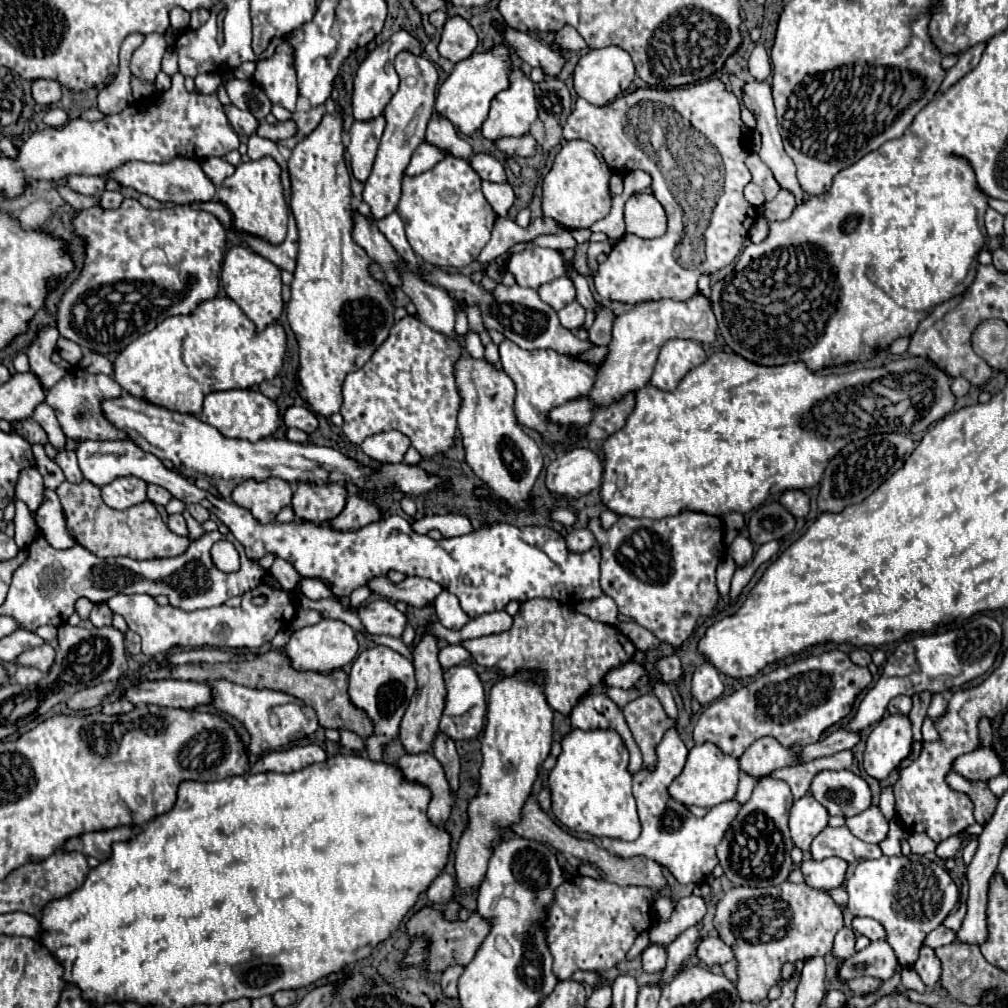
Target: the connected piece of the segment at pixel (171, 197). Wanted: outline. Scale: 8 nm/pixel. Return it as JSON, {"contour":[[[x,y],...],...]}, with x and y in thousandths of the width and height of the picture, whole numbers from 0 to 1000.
{"contour":[[[174,156],[168,162],[142,162],[142,160],[126,160],[120,168],[112,168],[102,178],[114,178],[122,186],[130,186],[138,191],[144,191],[162,201],[193,201],[193,199],[209,199],[213,197],[213,184],[199,170],[197,162],[184,156]]]}

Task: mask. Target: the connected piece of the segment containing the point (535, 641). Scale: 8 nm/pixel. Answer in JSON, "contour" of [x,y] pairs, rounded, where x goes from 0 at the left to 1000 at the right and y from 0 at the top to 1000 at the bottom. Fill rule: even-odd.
{"contour":[[[549,594],[519,596],[505,626],[467,634],[457,640],[465,644],[475,660],[491,662],[501,670],[507,670],[513,664],[539,666],[541,670],[537,676],[541,678],[543,695],[559,709],[564,709],[586,682],[594,680],[608,662],[626,656],[632,646],[628,638],[608,620],[588,616],[572,606],[564,606],[563,600]]]}

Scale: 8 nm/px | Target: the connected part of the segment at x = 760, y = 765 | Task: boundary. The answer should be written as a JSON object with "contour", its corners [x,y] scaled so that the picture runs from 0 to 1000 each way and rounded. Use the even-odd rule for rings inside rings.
{"contour":[[[755,731],[733,751],[733,763],[745,771],[757,771],[769,763],[793,757],[791,747],[795,741],[779,743],[767,731]]]}

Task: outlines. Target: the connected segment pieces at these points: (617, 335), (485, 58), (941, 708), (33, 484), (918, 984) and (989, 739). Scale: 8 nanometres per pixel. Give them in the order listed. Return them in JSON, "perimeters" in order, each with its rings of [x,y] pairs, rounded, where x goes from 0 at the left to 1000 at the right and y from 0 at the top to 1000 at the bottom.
{"perimeters":[[[[691,291],[682,299],[670,299],[670,297],[654,297],[654,299],[642,299],[636,301],[632,307],[618,311],[610,316],[608,322],[608,336],[604,340],[604,352],[600,354],[598,362],[592,368],[590,382],[584,390],[584,394],[564,398],[564,402],[551,404],[545,410],[545,416],[557,422],[564,424],[566,438],[572,438],[576,432],[574,428],[568,428],[566,424],[576,424],[586,418],[586,404],[588,402],[606,402],[608,398],[616,396],[622,388],[632,388],[638,382],[644,380],[654,346],[664,336],[686,336],[695,340],[707,340],[711,334],[711,316],[705,309],[705,299]]],[[[493,45],[487,53],[469,53],[461,61],[451,63],[449,72],[438,82],[432,94],[432,110],[438,116],[445,118],[455,132],[469,134],[471,130],[475,130],[477,122],[481,120],[487,98],[495,90],[505,86],[505,76],[503,76],[505,70],[507,70],[507,63],[505,63],[503,45]]],[[[930,688],[930,689],[926,689],[926,695],[924,695],[924,699],[922,699],[920,709],[922,709],[922,713],[928,717],[930,711],[936,711],[936,709],[938,709],[938,703],[939,703],[939,693]]],[[[35,463],[23,465],[21,473],[17,475],[17,495],[25,497],[31,507],[35,507],[43,497],[43,473]]],[[[906,961],[894,963],[894,975],[896,975],[900,981],[906,981],[906,983],[912,983],[912,985],[916,985],[916,983],[918,983],[916,973],[912,971],[912,967],[910,967]]],[[[973,711],[971,715],[971,731],[975,741],[985,741],[985,719],[979,711]]]]}

